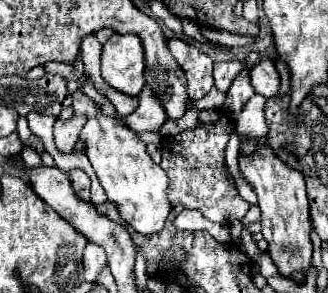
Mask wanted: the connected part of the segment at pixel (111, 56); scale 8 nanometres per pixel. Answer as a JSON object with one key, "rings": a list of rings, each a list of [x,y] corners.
{"rings":[[[111,35],[101,53],[101,75],[117,91],[139,95],[143,89],[145,55],[137,35]]]}

